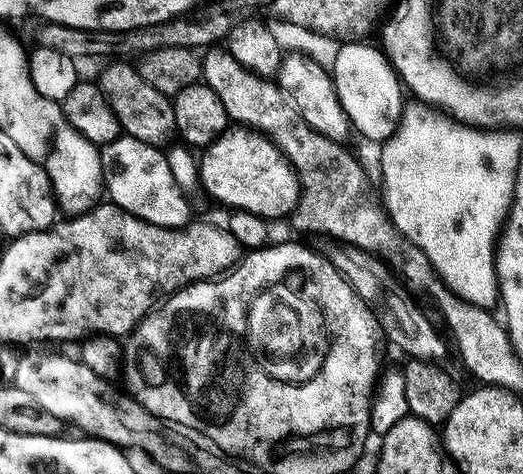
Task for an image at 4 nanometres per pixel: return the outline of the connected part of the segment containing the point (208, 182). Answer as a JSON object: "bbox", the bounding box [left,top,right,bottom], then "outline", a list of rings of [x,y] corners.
{"bbox":[199,128,302,220],"outline":[[[230,128],[218,134],[213,141],[204,147],[205,155],[200,155],[199,169],[201,183],[217,202],[230,208],[240,208],[261,218],[274,220],[292,215],[301,199],[302,183],[297,170],[286,157],[284,151],[273,142],[273,139],[254,128]]]}

